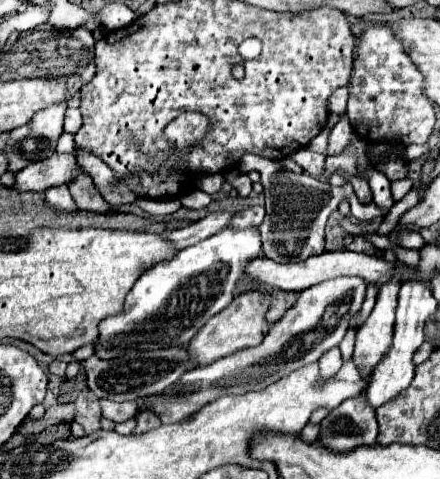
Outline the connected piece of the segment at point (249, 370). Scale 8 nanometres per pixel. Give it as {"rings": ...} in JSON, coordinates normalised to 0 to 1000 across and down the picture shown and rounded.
{"rings":[[[764,578],[750,587],[732,587],[691,603],[673,628],[673,637],[650,649],[650,658],[623,674],[600,704],[600,712],[582,724],[564,724],[559,733],[541,733],[532,741],[505,745],[482,762],[436,770],[414,783],[400,800],[405,808],[445,804],[450,816],[441,825],[423,825],[423,833],[405,833],[405,841],[377,841],[377,833],[350,829],[345,858],[364,871],[368,883],[405,883],[432,871],[450,850],[505,829],[505,825],[545,825],[559,816],[591,816],[595,808],[632,795],[659,775],[691,766],[695,758],[723,754],[741,733],[768,724],[786,699],[791,670],[818,649],[832,620],[836,591],[823,578]]]}

